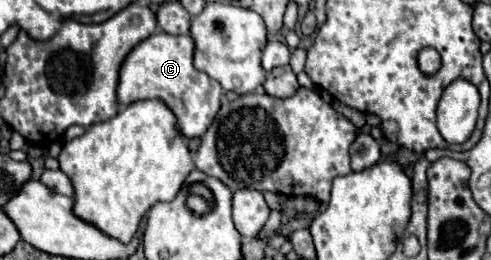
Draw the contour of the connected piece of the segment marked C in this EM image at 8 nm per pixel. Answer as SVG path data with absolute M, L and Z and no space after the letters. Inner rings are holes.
M157 32L137 44L121 66L121 80L117 88L119 102L131 104L137 100L161 98L177 116L179 130L185 138L203 136L219 112L223 90L217 80L193 66L193 50L195 42L189 34L171 36L167 32Z

